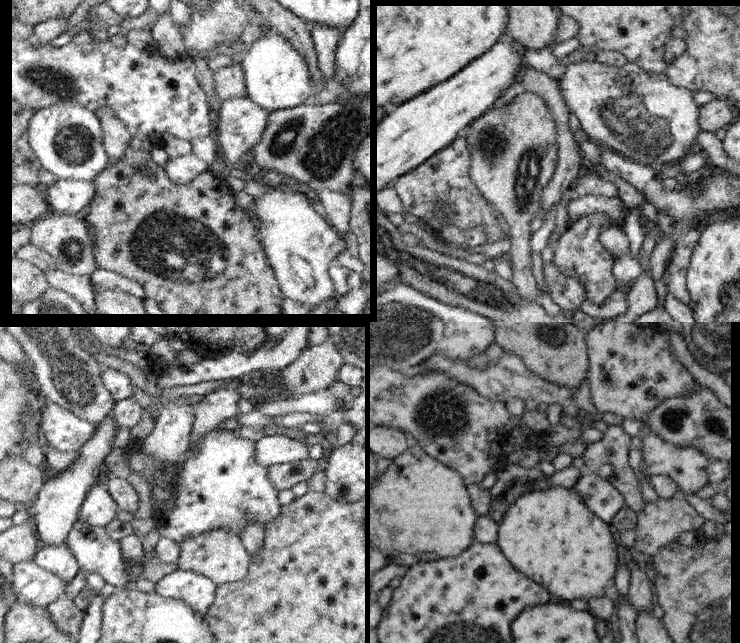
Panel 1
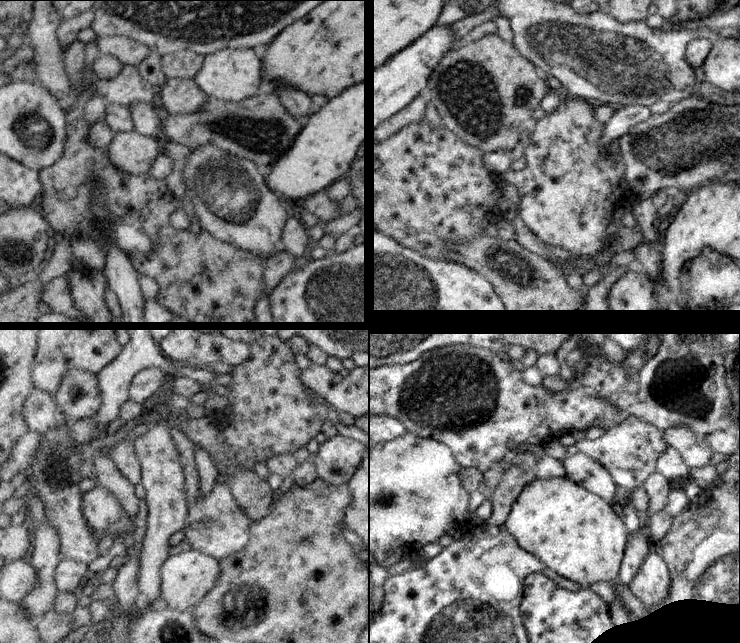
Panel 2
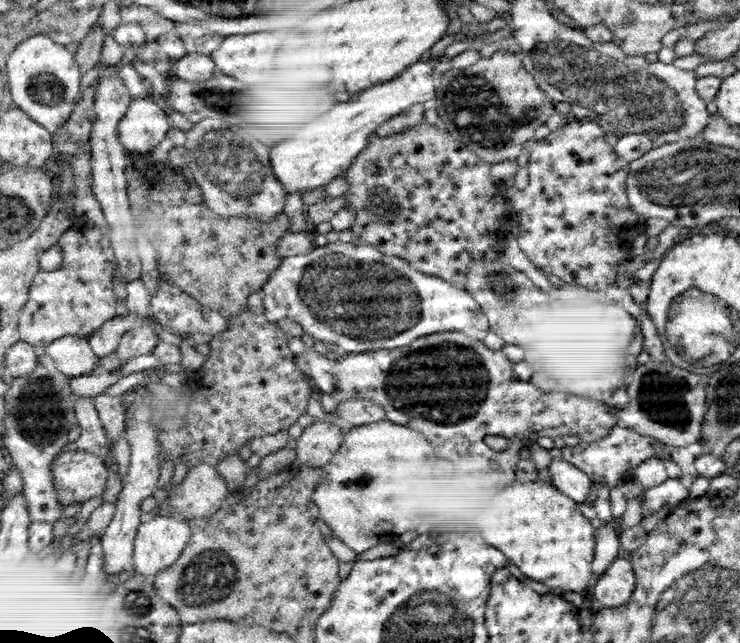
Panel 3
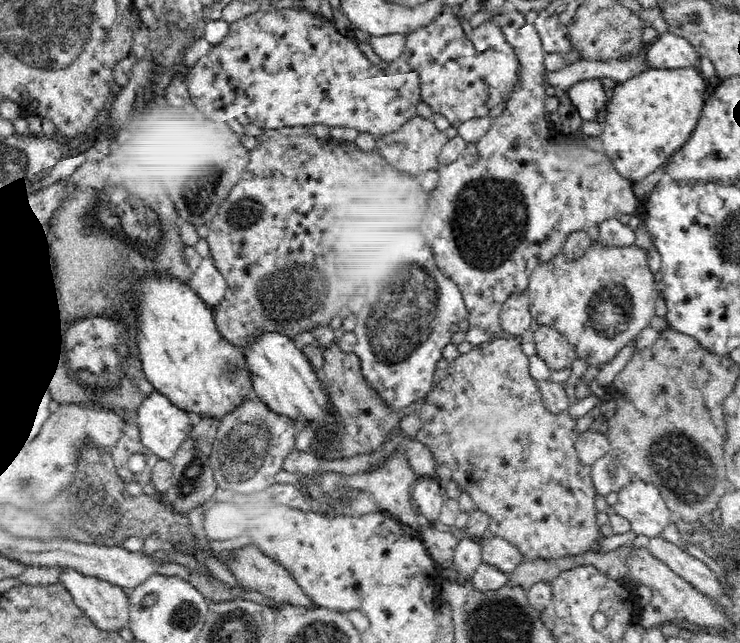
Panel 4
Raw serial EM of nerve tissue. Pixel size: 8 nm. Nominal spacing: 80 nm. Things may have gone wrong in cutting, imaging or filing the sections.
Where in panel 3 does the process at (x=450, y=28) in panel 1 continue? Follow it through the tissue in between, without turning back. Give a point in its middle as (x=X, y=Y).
(x=359, y=43)

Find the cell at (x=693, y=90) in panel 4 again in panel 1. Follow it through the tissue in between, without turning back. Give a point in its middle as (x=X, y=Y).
(x=551, y=536)

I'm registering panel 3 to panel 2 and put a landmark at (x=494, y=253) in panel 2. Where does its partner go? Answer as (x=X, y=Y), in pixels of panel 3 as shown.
(x=484, y=270)

